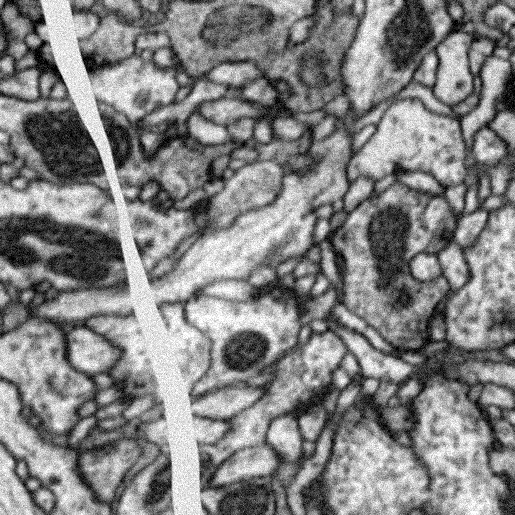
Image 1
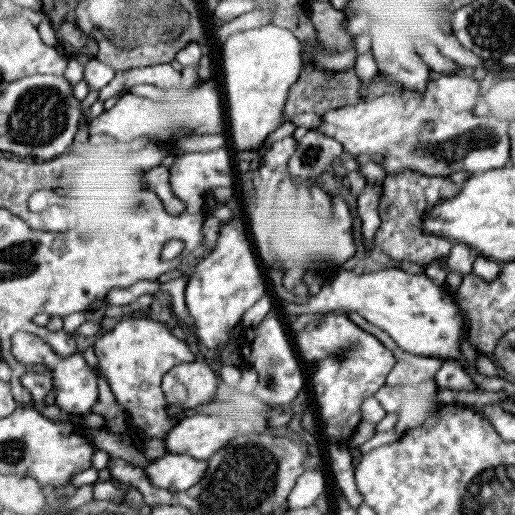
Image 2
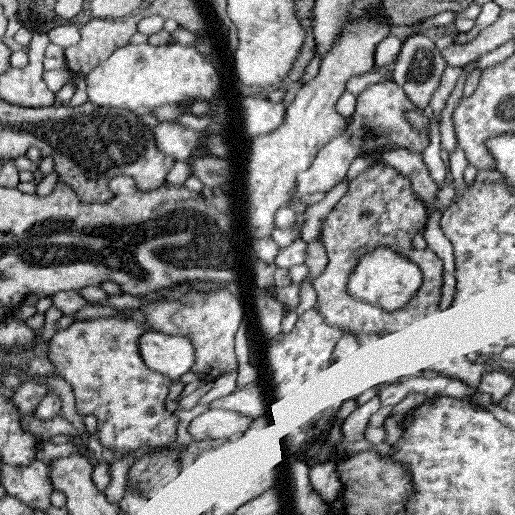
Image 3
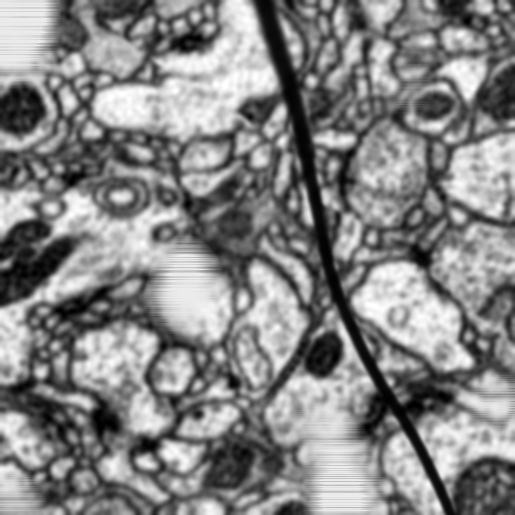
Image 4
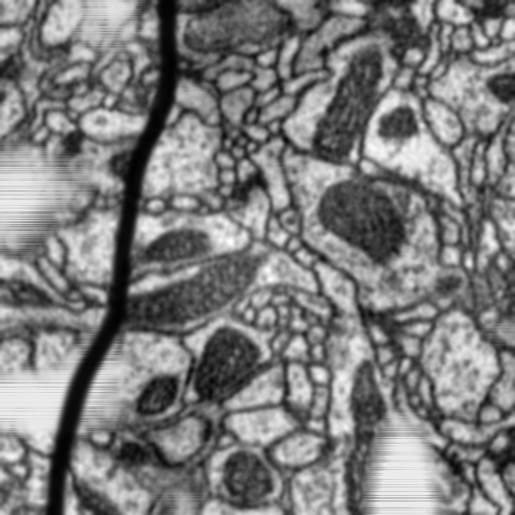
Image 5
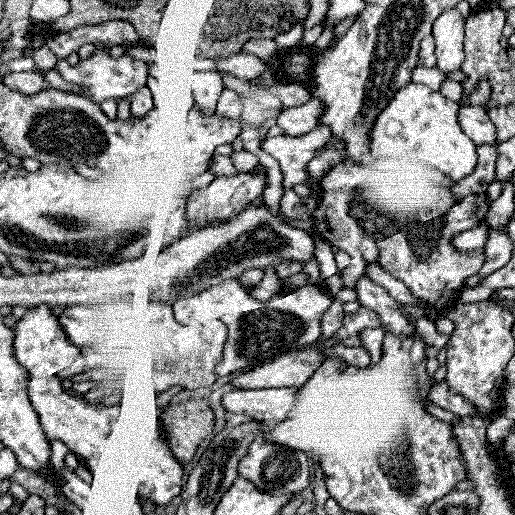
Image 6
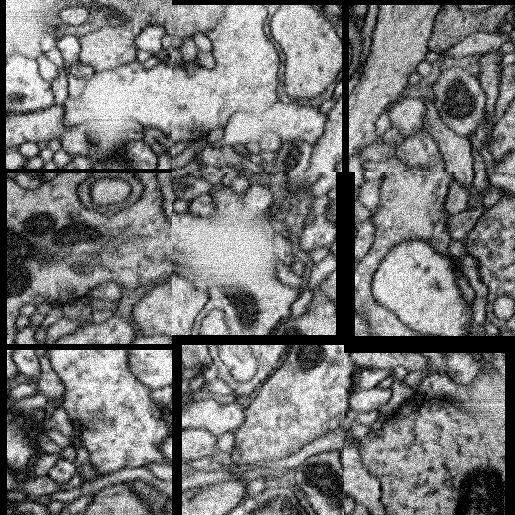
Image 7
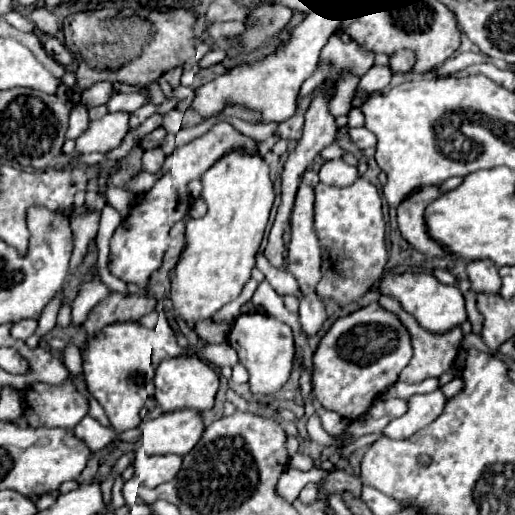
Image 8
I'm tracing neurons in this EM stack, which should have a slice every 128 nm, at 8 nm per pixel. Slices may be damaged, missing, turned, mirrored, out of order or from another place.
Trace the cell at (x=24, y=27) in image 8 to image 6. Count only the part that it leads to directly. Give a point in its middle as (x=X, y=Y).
(x=52, y=2)

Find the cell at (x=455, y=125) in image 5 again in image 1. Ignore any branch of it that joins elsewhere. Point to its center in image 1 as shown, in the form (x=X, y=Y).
(x=490, y=148)

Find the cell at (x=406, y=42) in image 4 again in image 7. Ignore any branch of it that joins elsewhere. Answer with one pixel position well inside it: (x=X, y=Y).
(x=479, y=42)

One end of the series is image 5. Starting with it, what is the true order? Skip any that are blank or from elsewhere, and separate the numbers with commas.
5, 6, 1, 3, 7, 4, 2, 8

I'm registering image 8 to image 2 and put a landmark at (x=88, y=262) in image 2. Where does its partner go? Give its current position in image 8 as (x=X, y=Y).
(x=78, y=273)

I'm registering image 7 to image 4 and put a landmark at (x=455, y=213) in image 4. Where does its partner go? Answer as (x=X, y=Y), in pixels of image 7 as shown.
(x=486, y=212)

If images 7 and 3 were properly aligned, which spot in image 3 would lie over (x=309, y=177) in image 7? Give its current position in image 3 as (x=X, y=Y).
(x=281, y=181)

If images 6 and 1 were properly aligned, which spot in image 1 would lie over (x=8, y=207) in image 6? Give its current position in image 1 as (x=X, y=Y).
(x=23, y=225)

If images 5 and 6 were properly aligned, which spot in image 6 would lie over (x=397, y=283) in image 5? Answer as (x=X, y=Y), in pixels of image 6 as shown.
(x=433, y=260)

